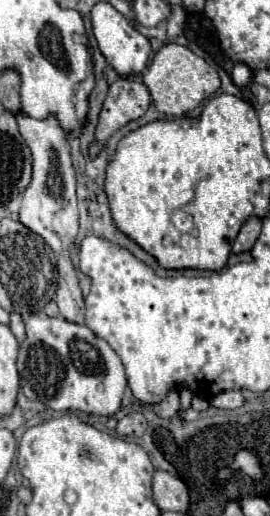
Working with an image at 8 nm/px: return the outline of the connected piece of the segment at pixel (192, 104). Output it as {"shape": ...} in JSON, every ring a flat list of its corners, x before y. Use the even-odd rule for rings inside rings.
{"shape":[[176,43,164,45,154,55,142,79,150,91,152,105,160,113,172,115,172,117,182,117,184,113,196,109,204,99,208,99,220,89,218,73,202,57,196,57,190,49,186,49,184,45,176,45]]}

